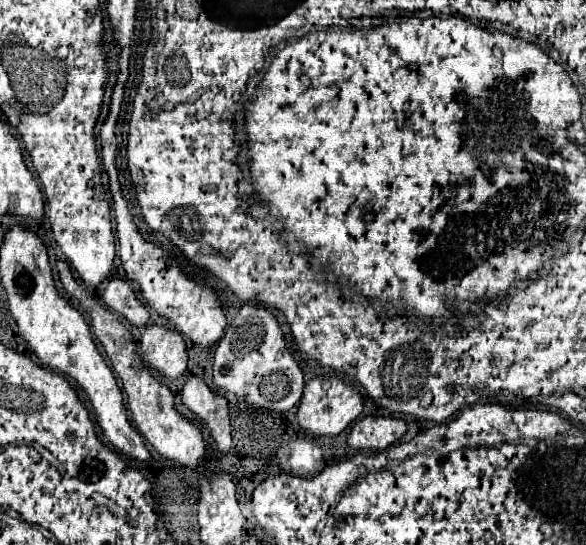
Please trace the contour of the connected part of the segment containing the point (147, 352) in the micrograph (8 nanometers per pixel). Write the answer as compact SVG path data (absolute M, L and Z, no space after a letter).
M151 325L145 329L139 345L149 369L161 373L169 381L187 375L187 349L177 331Z

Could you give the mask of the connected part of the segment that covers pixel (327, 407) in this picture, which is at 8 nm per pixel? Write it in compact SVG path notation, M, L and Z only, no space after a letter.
M315 377L305 385L301 403L299 403L299 411L297 411L297 421L303 429L307 429L309 433L323 437L323 435L339 435L349 423L353 423L357 419L357 415L363 409L363 401L359 391L355 391L353 387L345 385L343 381L335 379L335 377Z

